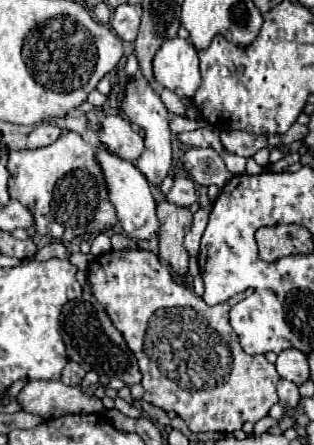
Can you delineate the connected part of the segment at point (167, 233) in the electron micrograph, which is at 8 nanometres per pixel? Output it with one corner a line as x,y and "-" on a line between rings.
161,200
157,204
157,218
161,222
159,258
169,262
177,274
185,274
189,254
183,246
183,238
193,224
193,214
189,208
175,206
167,200

